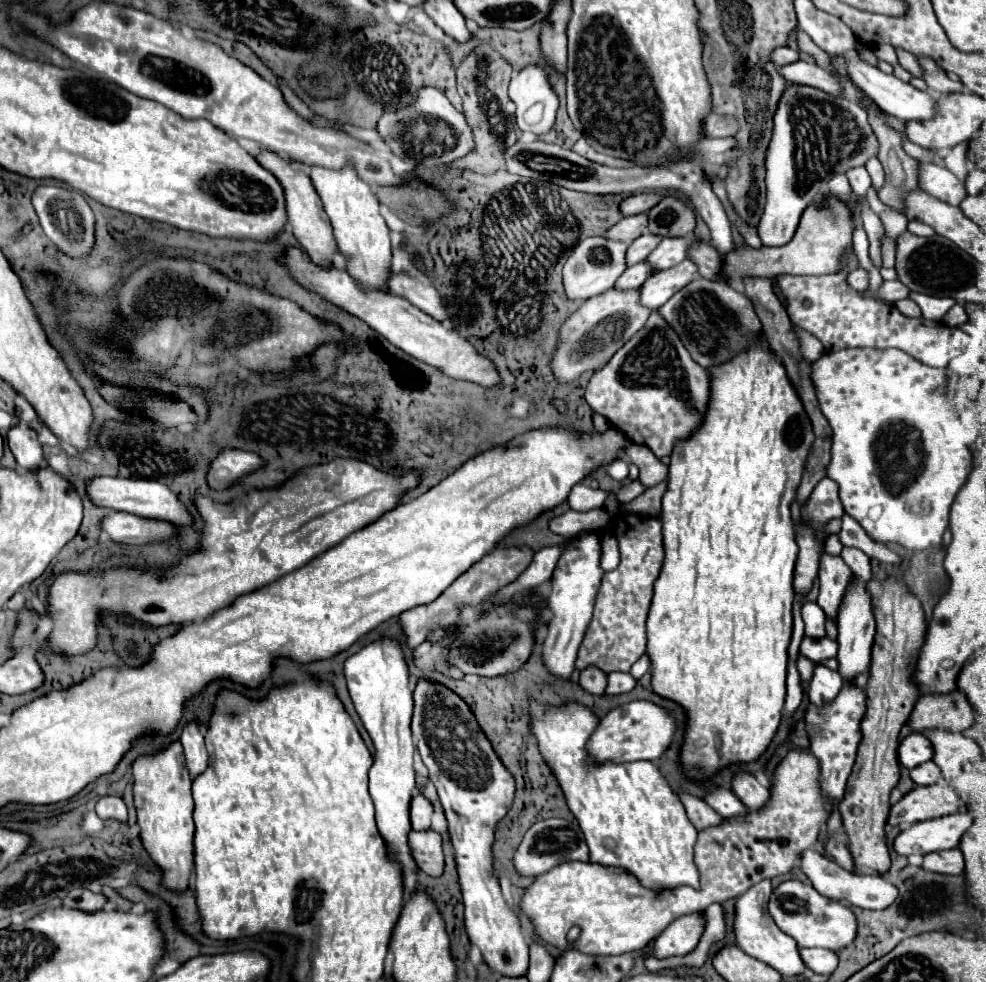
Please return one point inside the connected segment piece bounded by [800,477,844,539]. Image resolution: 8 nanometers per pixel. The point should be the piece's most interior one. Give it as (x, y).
(824, 504)

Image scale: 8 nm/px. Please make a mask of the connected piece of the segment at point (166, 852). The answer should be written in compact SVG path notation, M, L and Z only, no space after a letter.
M180 739L168 743L168 747L162 751L138 757L132 763L132 777L142 843L150 857L162 867L164 887L184 891L190 883L190 869L194 865L194 799L190 793L192 777L186 769L186 757Z

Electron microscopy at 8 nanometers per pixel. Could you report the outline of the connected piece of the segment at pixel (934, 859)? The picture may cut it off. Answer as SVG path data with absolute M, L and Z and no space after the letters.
M948 849L948 851L936 851L924 855L922 869L934 871L934 873L946 873L946 875L960 875L964 871L964 857L960 849Z

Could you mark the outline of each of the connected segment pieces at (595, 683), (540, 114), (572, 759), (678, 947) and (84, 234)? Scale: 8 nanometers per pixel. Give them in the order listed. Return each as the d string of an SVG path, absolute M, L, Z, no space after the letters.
M588 665L586 669L580 671L580 685L590 693L596 693L596 695L604 693L606 683L608 683L606 673L594 665Z
M536 65L524 67L510 81L510 99L516 103L516 125L520 131L546 135L556 117L558 97L550 89L548 73Z
M532 701L530 703L530 731L538 741L538 749L560 783L566 803L574 817L578 819L586 843L590 847L590 861L600 865L616 865L634 873L644 887L650 889L672 889L678 885L698 885L698 869L694 865L692 847L696 843L698 831L690 823L686 809L678 795L672 791L660 769L652 761L632 761L632 763L614 763L614 761L590 761L586 743L590 741L600 717L578 701L568 701L560 707Z
M692 913L686 917L676 919L672 925L660 933L654 945L654 955L656 957L670 957L670 955L686 955L690 953L700 935L702 935L702 913Z
M42 185L34 191L32 205L36 209L36 215L46 237L58 247L58 251L72 259L84 259L90 255L90 251L96 245L96 219L86 197L80 191L58 185Z

